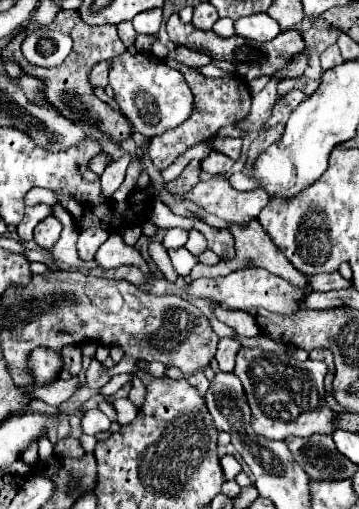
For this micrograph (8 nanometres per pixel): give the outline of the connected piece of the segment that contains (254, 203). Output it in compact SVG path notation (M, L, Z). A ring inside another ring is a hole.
M222 177L200 181L188 194L188 201L202 207L206 213L222 217L230 225L248 225L258 217L264 205L268 205L264 191L240 193Z

